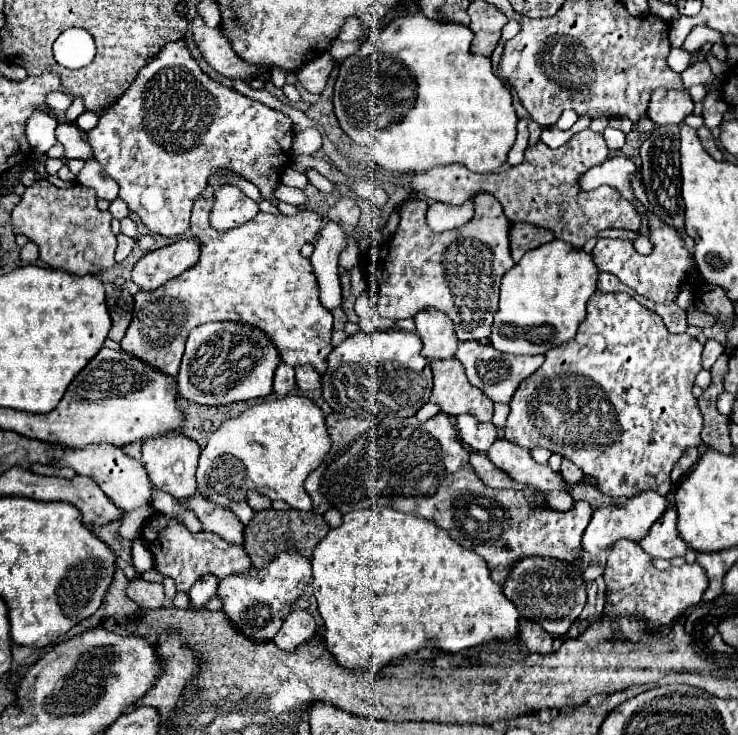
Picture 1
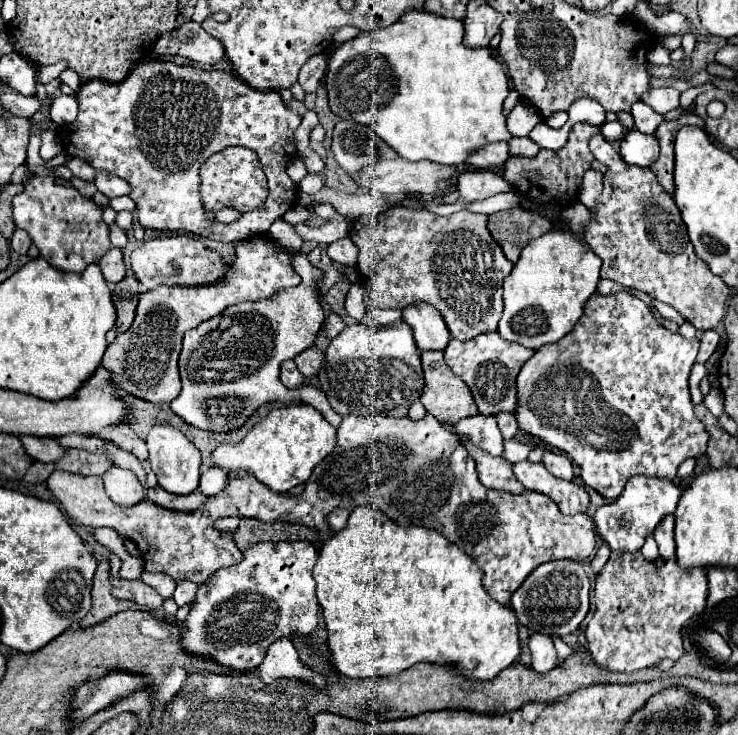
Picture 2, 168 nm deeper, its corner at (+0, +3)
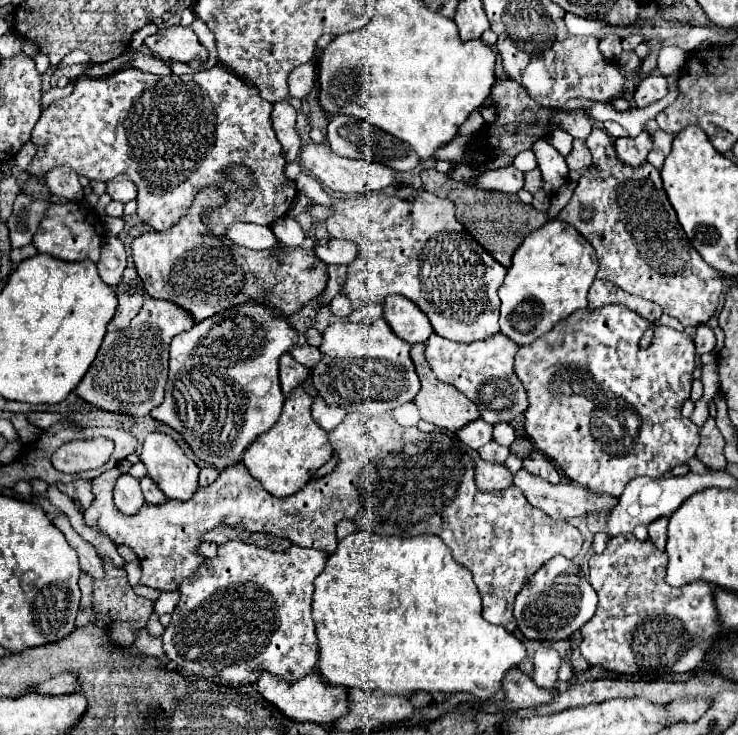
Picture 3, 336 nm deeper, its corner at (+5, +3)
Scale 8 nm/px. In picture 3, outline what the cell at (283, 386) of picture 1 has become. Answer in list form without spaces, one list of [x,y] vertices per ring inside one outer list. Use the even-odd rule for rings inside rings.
[[[289,353],[281,355],[279,359],[279,381],[281,381],[281,389],[285,395],[289,395],[305,377],[307,377],[309,369],[299,365],[297,361],[293,361],[293,357]]]

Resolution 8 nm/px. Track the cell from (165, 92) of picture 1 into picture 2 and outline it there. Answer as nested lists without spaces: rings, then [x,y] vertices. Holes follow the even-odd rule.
[[[156,59],[138,63],[122,83],[108,83],[92,79],[82,83],[76,91],[78,117],[66,127],[64,149],[70,157],[80,157],[96,171],[108,171],[126,179],[132,187],[130,197],[136,201],[140,225],[156,231],[190,231],[214,241],[244,241],[256,233],[268,233],[270,225],[296,205],[298,187],[288,177],[286,167],[296,159],[294,131],[302,117],[286,109],[280,95],[274,91],[258,91],[248,83],[226,71],[202,71],[196,67],[180,67],[174,63],[160,63]],[[232,145],[252,149],[268,177],[268,199],[260,209],[242,213],[234,223],[224,225],[208,219],[200,199],[200,167],[202,163]]]

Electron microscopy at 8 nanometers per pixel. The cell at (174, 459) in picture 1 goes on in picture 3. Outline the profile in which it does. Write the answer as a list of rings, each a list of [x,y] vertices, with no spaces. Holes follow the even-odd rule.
[[[149,433],[145,437],[143,443],[143,451],[141,451],[141,461],[147,467],[149,477],[159,485],[159,489],[169,497],[169,499],[179,499],[179,501],[187,501],[189,497],[193,497],[193,493],[197,491],[197,477],[199,477],[199,467],[183,453],[183,449],[177,445],[177,441],[165,433]]]

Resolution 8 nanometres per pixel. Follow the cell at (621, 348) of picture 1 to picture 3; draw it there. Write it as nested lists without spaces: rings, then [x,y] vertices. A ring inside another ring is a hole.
[[[603,305],[599,309],[589,309],[589,307],[579,309],[577,313],[559,321],[549,333],[545,333],[545,337],[541,337],[529,345],[523,345],[515,355],[515,373],[517,373],[519,381],[523,383],[523,387],[527,391],[527,399],[529,399],[529,407],[525,409],[525,431],[533,439],[535,447],[541,453],[545,453],[547,457],[551,457],[565,471],[565,475],[571,481],[587,487],[593,493],[619,497],[623,493],[625,485],[633,477],[639,477],[639,475],[663,477],[673,467],[685,465],[691,457],[695,457],[695,451],[699,447],[699,431],[691,419],[685,419],[681,415],[681,405],[689,397],[689,391],[691,391],[691,371],[693,369],[695,369],[695,343],[685,331],[679,333],[679,331],[675,331],[671,327],[663,327],[663,325],[655,327],[649,319],[641,317],[637,311],[631,311],[625,305]],[[647,329],[653,329],[653,333],[655,333],[653,343],[649,345],[649,349],[641,351],[639,339]]]

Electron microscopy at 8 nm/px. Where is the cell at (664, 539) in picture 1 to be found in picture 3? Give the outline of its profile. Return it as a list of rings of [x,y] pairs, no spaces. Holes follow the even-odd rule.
[[[659,517],[657,521],[653,521],[653,525],[649,525],[649,539],[651,543],[665,551],[665,541],[667,541],[667,523],[669,523],[669,517]]]

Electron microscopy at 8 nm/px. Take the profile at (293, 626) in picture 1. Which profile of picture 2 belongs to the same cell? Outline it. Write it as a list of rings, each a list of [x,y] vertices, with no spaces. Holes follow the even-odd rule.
[[[278,639],[276,643],[270,645],[262,665],[258,667],[258,673],[260,673],[260,679],[270,685],[280,679],[308,683],[318,689],[324,689],[324,685],[326,685],[326,681],[320,673],[306,667],[298,659],[298,651],[294,649],[294,643],[290,639]]]

